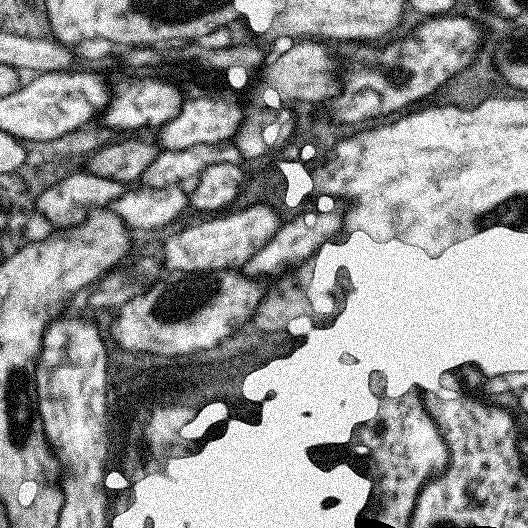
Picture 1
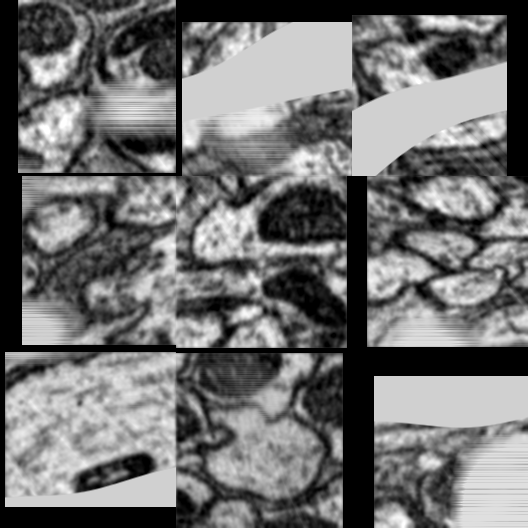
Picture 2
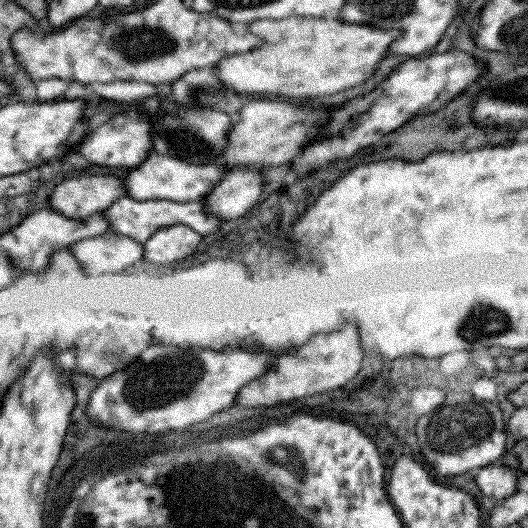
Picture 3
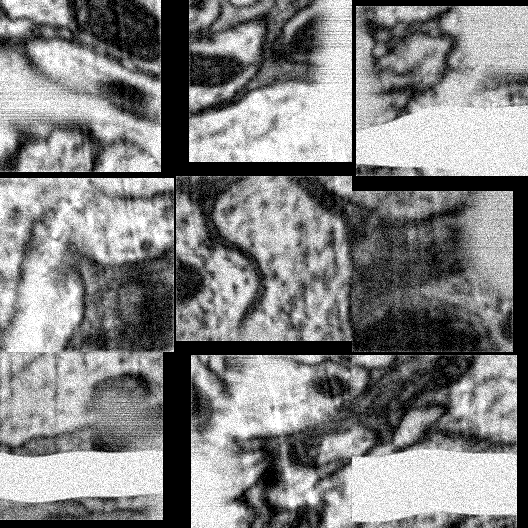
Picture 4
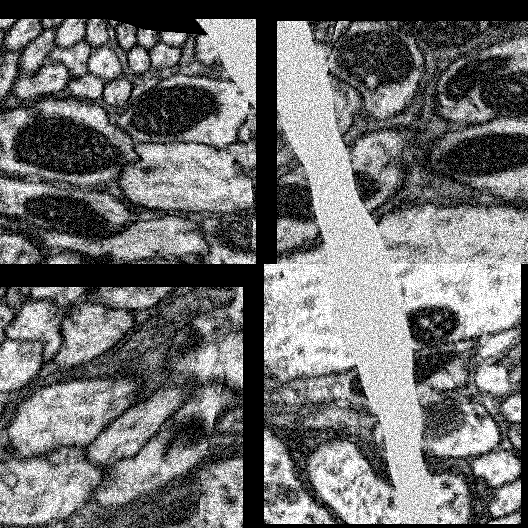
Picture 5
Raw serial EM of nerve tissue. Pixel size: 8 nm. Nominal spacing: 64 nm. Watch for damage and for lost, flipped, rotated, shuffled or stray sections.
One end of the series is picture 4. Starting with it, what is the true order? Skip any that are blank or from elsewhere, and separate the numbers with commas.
4, 5, 2, 1, 3

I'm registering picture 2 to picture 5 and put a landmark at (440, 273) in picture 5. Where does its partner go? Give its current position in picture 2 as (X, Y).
(108, 433)

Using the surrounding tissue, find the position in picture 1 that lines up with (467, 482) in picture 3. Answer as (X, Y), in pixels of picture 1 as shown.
(503, 404)

